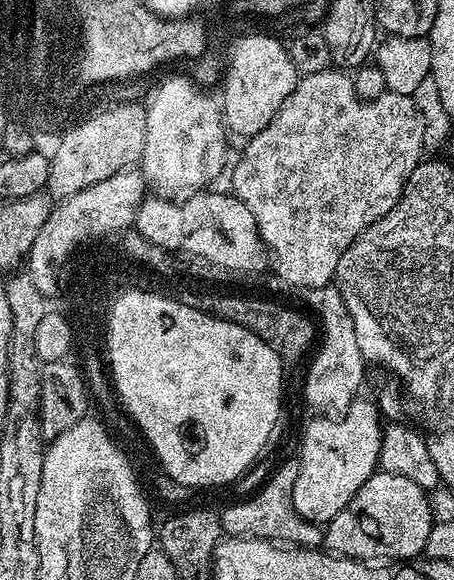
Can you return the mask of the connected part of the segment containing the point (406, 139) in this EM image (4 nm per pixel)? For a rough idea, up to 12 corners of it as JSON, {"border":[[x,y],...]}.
{"border":[[300,76],[233,171],[293,287],[397,204],[413,96]]}

